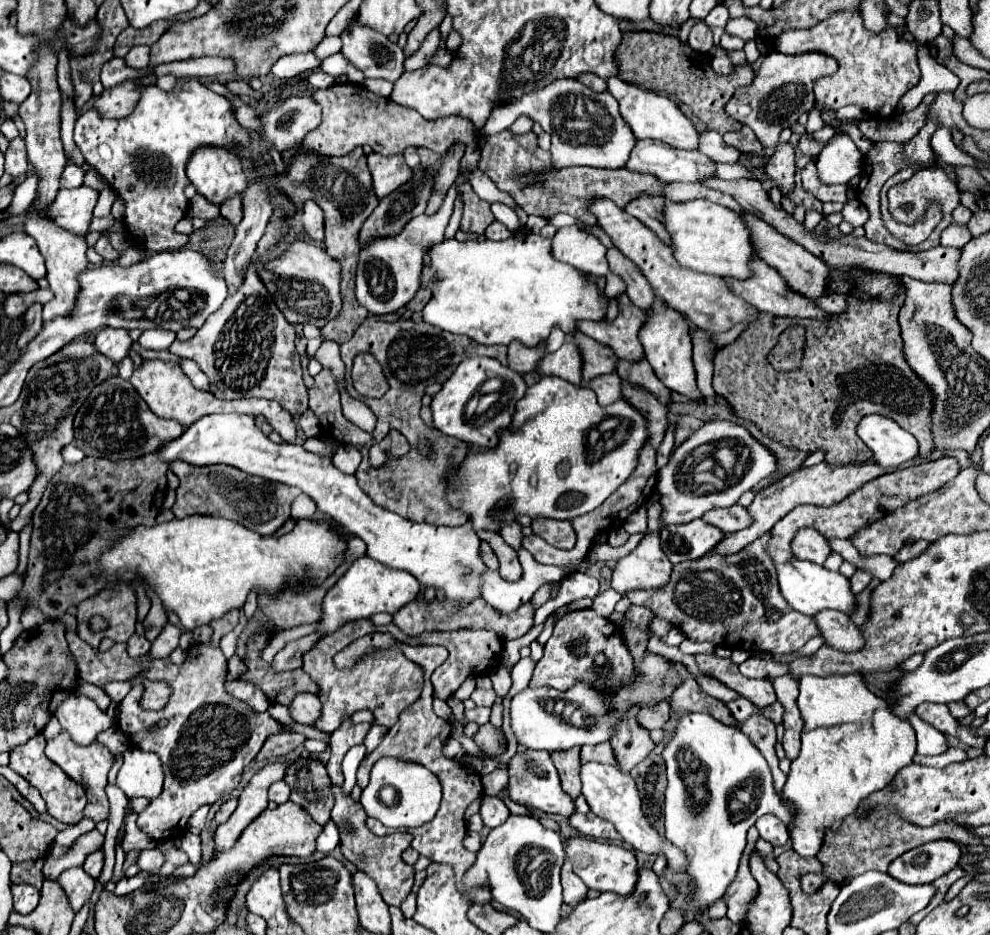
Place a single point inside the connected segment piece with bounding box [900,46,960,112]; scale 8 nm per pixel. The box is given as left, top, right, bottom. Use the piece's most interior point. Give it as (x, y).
(935, 78)

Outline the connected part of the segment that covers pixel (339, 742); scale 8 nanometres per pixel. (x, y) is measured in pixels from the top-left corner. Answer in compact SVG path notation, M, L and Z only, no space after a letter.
M344 718L344 724L332 734L332 738L330 738L332 756L330 756L330 762L326 764L326 768L328 768L328 774L330 774L334 786L342 786L342 782L344 782L342 768L340 768L344 754L348 752L350 746L364 742L370 728L369 723L352 724L350 718Z

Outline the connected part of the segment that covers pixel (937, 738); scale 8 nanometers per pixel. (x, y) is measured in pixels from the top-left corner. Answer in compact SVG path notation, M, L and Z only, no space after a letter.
M910 714L910 724L912 728L916 730L916 738L918 738L918 746L916 746L916 752L922 754L922 756L928 756L928 754L940 754L944 752L948 746L946 746L946 738L942 732L934 730L934 726L930 726L928 722L922 722L918 718L918 714Z

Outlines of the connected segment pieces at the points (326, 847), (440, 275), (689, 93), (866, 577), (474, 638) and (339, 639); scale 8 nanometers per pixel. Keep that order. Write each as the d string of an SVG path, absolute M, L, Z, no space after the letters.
M330 819L326 826L324 826L322 834L318 836L316 850L318 850L318 852L324 852L324 854L328 854L328 852L332 852L332 850L336 848L336 844L339 844L339 840L338 828L334 826L333 820Z
M532 232L512 234L510 238L498 240L498 242L488 240L488 238L484 238L484 240L466 240L466 242L458 242L456 238L444 240L438 246L432 246L430 248L430 264L422 268L420 288L432 290L432 298L430 298L430 302L422 310L424 322L430 322L432 326L438 326L438 328L442 328L446 332L452 332L452 334L470 336L472 340L476 340L480 344L510 344L512 340L520 340L526 346L536 346L538 342L542 342L542 340L548 338L552 326L560 326L562 332L572 334L576 330L576 320L600 320L606 314L606 304L604 302L598 302L598 290L584 280L584 274L580 270L576 270L574 266L564 264L564 262L558 262L556 258L552 258L550 256L550 240L546 240L546 238L542 238L538 234L532 234Z
M622 32L622 34L624 34L622 44L616 50L620 80L646 88L650 92L664 94L672 100L684 102L686 106L692 108L694 116L698 116L710 130L716 130L718 134L742 130L742 124L730 118L724 106L738 88L750 86L750 82L754 80L754 70L748 62L734 66L734 72L730 76L720 76L714 74L708 54L692 50L688 42L682 42L678 36L658 32Z
M856 572L852 578L850 578L850 586L852 586L852 592L854 594L858 594L858 592L862 592L866 586L868 586L868 582L870 582L872 578L870 578L870 574L868 572Z
M390 624L390 626L382 626L380 630L388 630L394 638L404 640L408 644L442 644L448 648L448 660L434 670L432 674L432 684L436 690L436 696L440 700L448 700L458 686L464 682L464 678L468 678L470 674L482 674L486 670L490 670L492 666L496 666L498 658L500 658L500 646L502 640L498 638L498 634L490 632L490 630L454 630L454 632L424 632L422 638L418 636L406 636L398 626Z
M366 620L360 622L350 622L342 626L336 634L322 638L314 644L312 650L308 650L302 656L302 668L310 678L318 684L318 700L322 702L322 714L320 718L312 724L318 730L324 732L334 732L346 714L354 714L360 710L370 710L374 714L374 724L392 728L404 708L408 708L420 694L422 690L422 668L416 666L412 660L404 658L404 654L396 648L392 650L378 650L374 656L368 656L360 660L354 668L350 670L338 670L332 662L332 656L346 648L352 640L358 639L374 632L374 626L368 624Z

